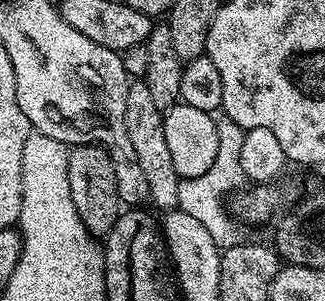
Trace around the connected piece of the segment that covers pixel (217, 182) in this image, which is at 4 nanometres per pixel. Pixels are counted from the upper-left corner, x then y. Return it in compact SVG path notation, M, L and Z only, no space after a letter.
M220 116L216 120L217 129L217 157L209 167L209 171L197 178L180 178L177 189L178 210L189 213L196 221L201 221L213 237L213 241L220 249L232 247L244 242L244 224L240 223L229 210L229 197L244 184L244 169L241 167L241 146L244 141L243 127L237 125L235 121L227 116Z

